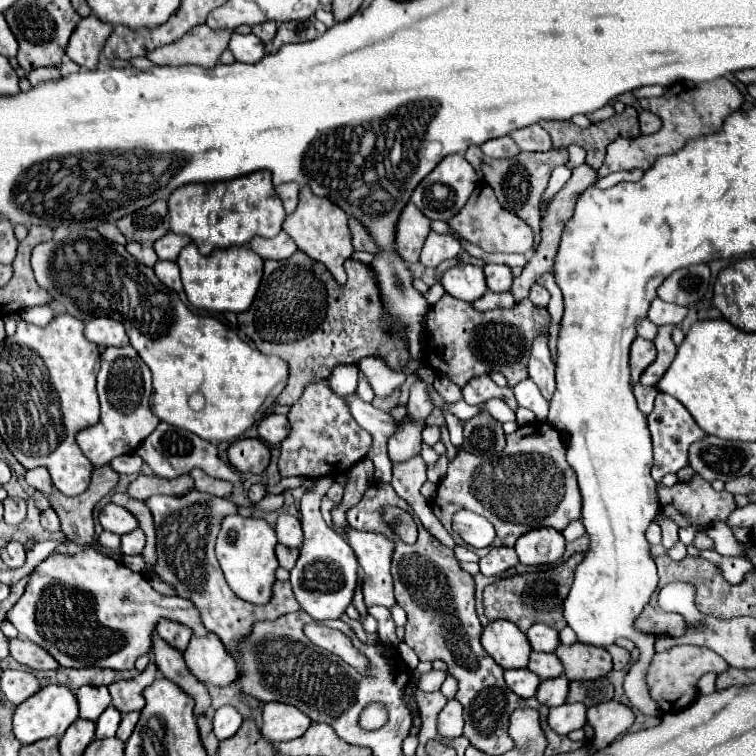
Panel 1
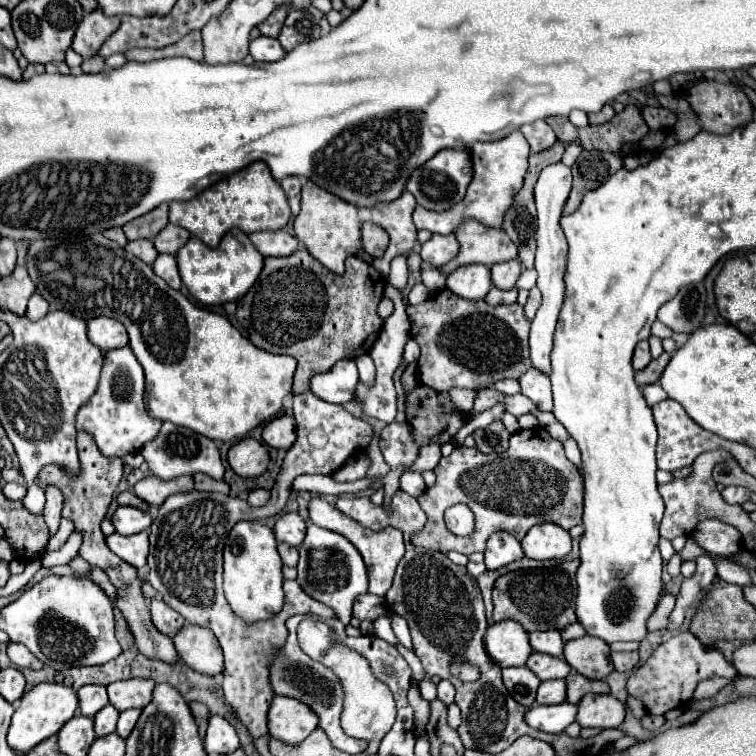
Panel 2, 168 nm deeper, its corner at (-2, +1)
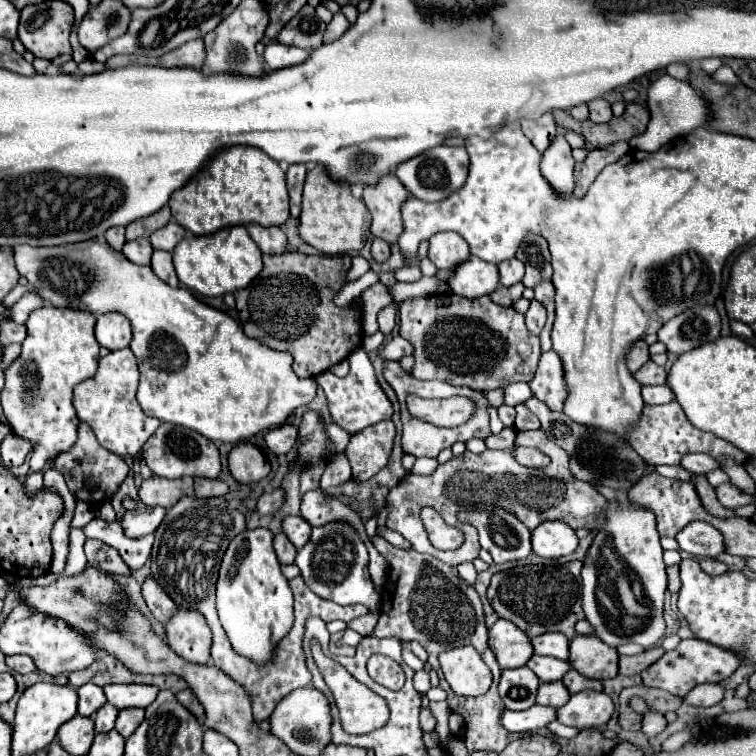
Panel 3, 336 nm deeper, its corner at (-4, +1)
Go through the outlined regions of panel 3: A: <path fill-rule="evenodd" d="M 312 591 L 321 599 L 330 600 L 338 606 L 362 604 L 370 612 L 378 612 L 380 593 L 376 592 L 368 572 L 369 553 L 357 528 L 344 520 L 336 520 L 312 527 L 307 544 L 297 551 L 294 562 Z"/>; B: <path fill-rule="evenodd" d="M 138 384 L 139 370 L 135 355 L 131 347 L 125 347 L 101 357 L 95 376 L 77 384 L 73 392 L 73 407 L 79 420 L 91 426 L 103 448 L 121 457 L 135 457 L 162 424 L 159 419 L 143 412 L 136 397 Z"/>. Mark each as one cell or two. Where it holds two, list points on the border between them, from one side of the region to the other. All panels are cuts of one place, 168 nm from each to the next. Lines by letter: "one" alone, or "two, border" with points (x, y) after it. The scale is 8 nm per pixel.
A: one
B: one

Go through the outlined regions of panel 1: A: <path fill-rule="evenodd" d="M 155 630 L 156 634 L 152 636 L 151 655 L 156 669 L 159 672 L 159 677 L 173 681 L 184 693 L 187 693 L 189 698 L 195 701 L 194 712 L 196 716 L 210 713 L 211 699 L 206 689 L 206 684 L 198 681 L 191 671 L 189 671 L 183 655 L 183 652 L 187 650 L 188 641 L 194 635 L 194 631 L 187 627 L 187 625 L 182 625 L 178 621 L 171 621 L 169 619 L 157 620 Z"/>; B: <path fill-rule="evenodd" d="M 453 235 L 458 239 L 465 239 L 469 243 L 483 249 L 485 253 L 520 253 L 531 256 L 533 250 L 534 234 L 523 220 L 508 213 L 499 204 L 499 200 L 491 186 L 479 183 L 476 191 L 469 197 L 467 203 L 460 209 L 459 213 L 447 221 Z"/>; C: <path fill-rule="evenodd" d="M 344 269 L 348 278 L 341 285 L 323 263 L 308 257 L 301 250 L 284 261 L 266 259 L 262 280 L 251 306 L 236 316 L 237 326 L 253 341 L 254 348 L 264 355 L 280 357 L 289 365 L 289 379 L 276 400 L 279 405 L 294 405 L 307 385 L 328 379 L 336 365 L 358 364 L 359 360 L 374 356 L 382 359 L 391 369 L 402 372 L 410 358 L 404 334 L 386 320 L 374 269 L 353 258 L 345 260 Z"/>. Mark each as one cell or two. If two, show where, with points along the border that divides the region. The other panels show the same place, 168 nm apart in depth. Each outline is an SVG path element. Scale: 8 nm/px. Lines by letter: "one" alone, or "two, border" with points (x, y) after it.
A: two, border (155, 634), (169, 644), (182, 652)
B: one
C: one

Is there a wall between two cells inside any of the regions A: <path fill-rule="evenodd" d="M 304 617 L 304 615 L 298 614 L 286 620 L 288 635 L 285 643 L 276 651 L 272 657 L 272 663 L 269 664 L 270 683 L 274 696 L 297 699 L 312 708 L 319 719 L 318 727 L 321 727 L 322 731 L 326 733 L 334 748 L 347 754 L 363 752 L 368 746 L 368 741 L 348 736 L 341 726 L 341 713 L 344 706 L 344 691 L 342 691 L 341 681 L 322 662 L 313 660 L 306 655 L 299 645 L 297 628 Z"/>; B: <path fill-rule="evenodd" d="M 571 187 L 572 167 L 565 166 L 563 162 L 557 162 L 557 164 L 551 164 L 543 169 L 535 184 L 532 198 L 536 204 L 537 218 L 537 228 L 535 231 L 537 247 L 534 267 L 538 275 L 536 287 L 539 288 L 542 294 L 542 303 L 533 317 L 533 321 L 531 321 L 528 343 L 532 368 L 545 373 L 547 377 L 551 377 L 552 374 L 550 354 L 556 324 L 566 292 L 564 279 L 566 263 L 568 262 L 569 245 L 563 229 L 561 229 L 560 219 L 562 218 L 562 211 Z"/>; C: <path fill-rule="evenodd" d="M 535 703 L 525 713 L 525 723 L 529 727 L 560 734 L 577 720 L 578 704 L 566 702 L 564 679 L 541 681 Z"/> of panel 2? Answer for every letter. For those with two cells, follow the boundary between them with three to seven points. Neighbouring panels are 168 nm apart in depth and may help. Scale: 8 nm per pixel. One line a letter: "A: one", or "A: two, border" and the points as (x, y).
A: one
B: one
C: two, border (565, 702), (550, 704), (536, 704)

